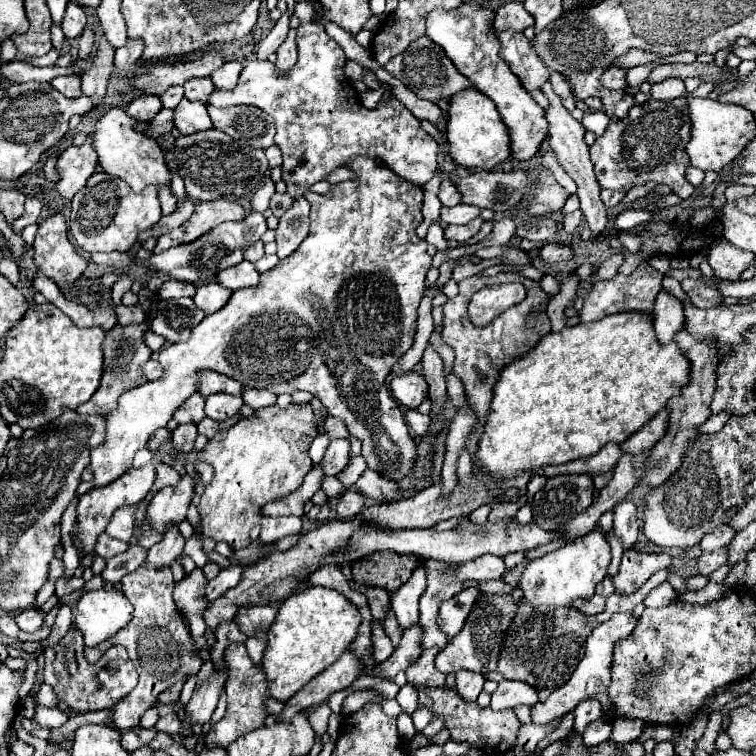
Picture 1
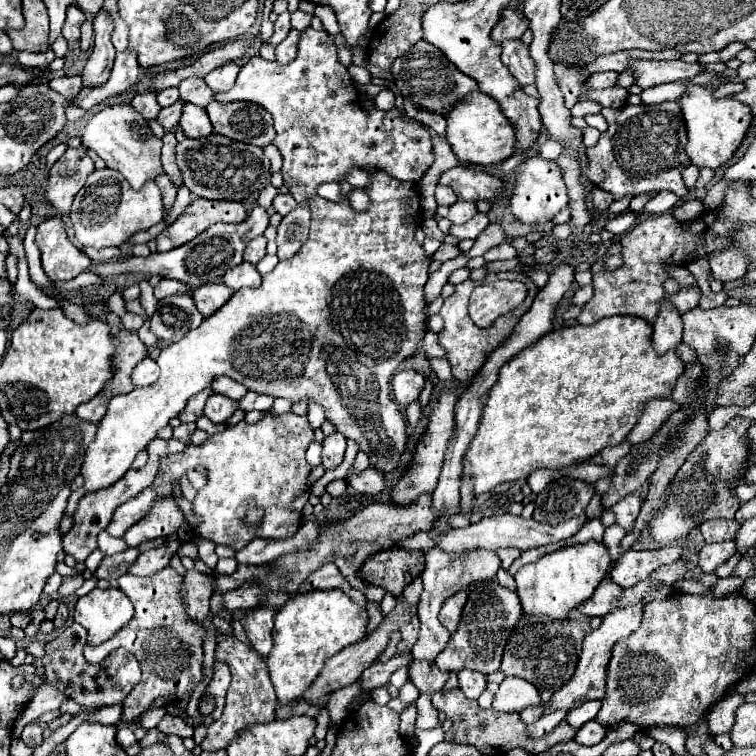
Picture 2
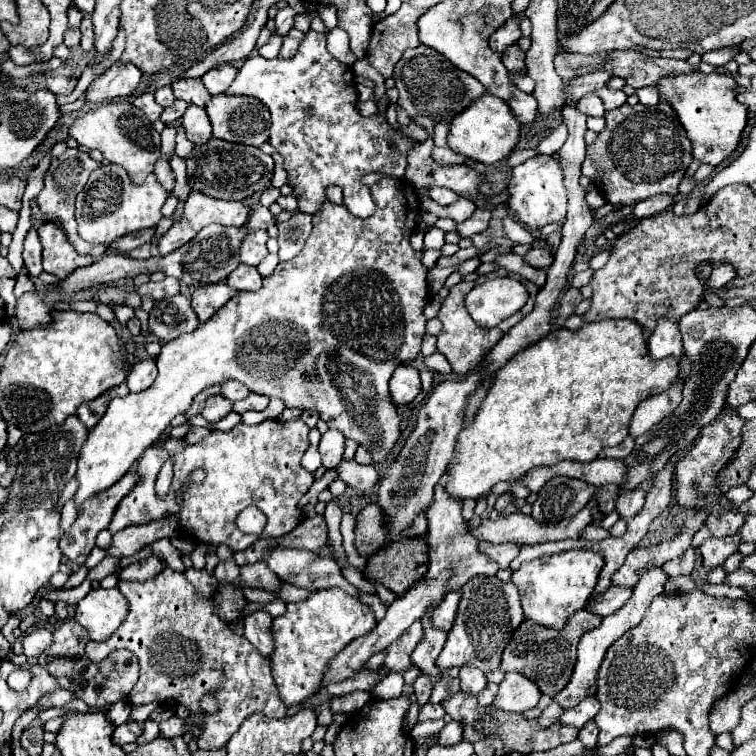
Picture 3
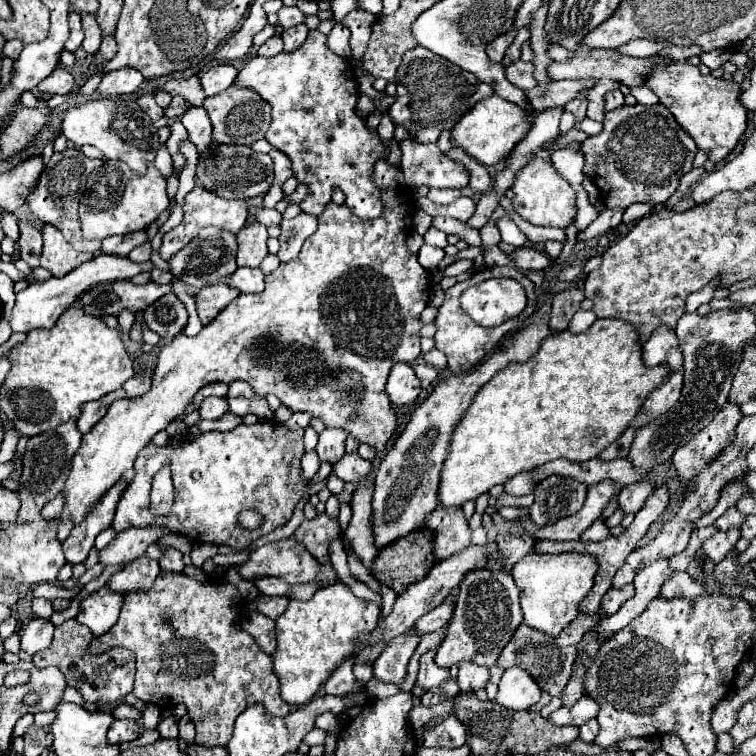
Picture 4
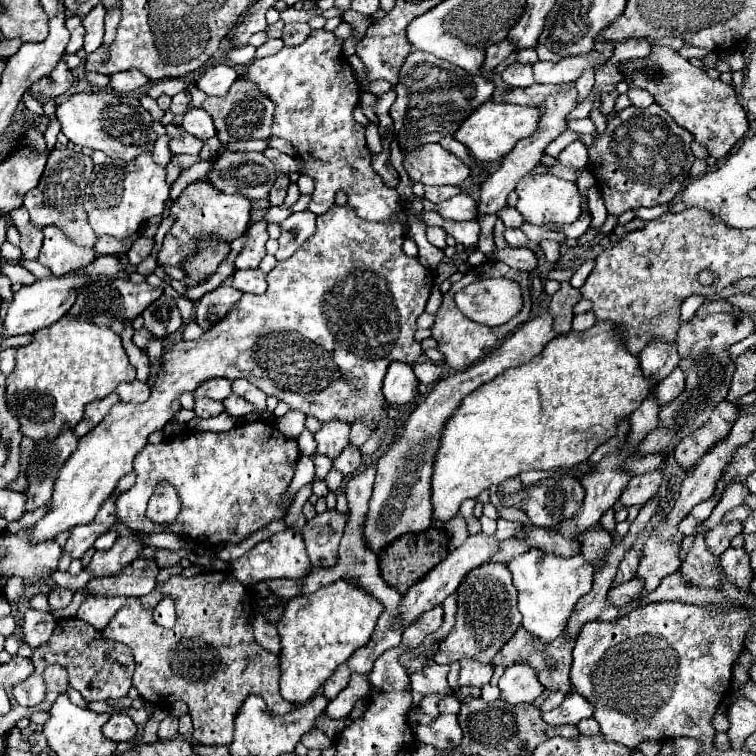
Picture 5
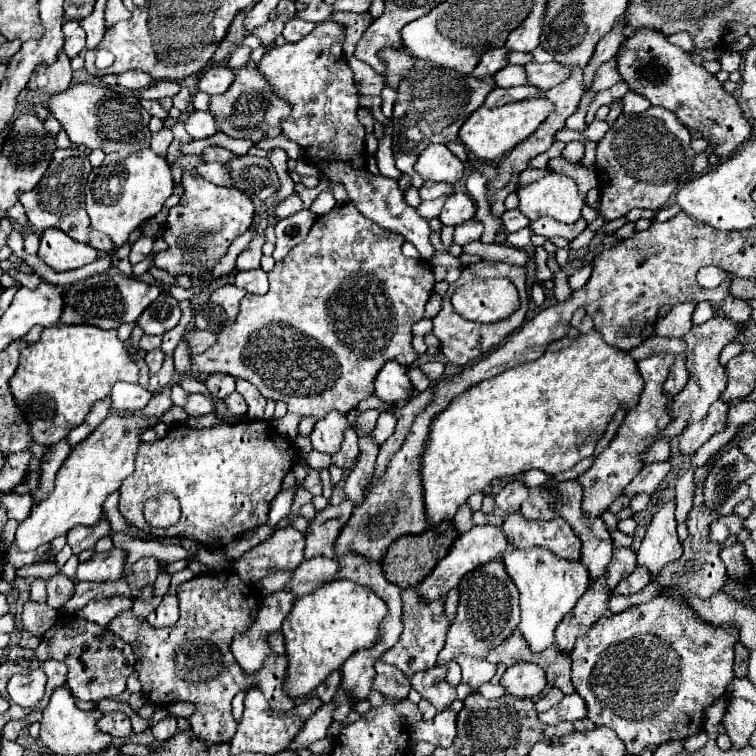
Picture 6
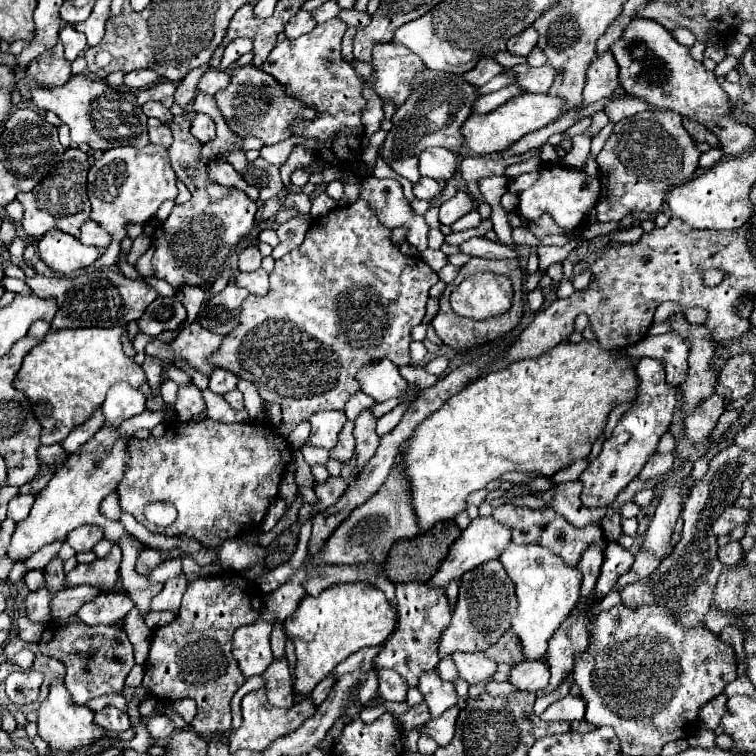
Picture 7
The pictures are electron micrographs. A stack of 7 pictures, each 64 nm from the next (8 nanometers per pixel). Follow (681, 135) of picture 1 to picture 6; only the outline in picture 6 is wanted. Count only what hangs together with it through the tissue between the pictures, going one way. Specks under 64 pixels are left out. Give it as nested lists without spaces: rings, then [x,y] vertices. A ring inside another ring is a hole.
[[[650,106],[642,114],[630,114],[630,116],[618,116],[614,126],[606,132],[606,136],[598,142],[596,148],[596,170],[598,170],[598,190],[600,190],[600,214],[606,222],[616,220],[620,216],[626,216],[634,208],[648,208],[648,210],[660,210],[668,198],[684,186],[692,178],[692,164],[694,164],[696,152],[690,148],[690,132],[686,126],[682,126],[674,112]]]

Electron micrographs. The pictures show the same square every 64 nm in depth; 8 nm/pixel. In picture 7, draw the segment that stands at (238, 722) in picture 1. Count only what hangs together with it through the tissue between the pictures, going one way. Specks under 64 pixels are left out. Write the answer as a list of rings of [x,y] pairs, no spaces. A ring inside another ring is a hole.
[[[236,570],[190,580],[176,620],[154,630],[150,636],[150,654],[144,664],[142,684],[156,698],[196,700],[198,716],[192,720],[192,730],[212,734],[212,738],[228,734],[232,724],[230,700],[244,684],[242,670],[232,656],[232,634],[242,626],[254,624],[260,614],[262,594],[258,584]],[[274,659],[262,676],[266,682],[269,702],[280,708],[290,708],[294,704],[294,696],[292,696],[292,676],[287,659]]]

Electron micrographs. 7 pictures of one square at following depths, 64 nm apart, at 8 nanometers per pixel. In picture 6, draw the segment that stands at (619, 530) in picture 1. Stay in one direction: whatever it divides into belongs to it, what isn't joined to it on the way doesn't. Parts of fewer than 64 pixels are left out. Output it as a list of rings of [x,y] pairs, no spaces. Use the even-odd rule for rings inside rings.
[[[652,462],[652,464],[646,464],[642,468],[642,472],[630,482],[630,486],[624,490],[624,494],[628,496],[634,496],[634,494],[640,494],[640,492],[646,492],[646,494],[652,494],[656,490],[656,486],[662,482],[662,478],[670,472],[670,462]]]

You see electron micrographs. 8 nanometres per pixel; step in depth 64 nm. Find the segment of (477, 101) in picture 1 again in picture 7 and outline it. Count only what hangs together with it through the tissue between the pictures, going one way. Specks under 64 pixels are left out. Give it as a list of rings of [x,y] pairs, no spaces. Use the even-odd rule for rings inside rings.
[[[520,94],[516,98],[510,98],[506,104],[498,106],[490,114],[482,114],[482,116],[472,114],[462,124],[462,134],[464,134],[466,144],[476,154],[482,154],[482,156],[496,154],[496,152],[506,150],[512,142],[520,140],[528,132],[538,130],[538,128],[554,122],[562,114],[564,104],[566,104],[566,100],[560,98],[560,96],[550,96],[550,94]]]

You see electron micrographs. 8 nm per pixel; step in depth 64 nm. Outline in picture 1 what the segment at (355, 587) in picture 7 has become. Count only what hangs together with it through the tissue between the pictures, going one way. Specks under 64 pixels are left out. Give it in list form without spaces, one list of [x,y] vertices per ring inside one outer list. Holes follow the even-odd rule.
[[[306,588],[282,602],[276,622],[270,630],[268,648],[262,658],[272,698],[282,704],[300,692],[316,674],[320,674],[334,658],[340,658],[358,634],[362,616],[358,608],[330,588]]]

